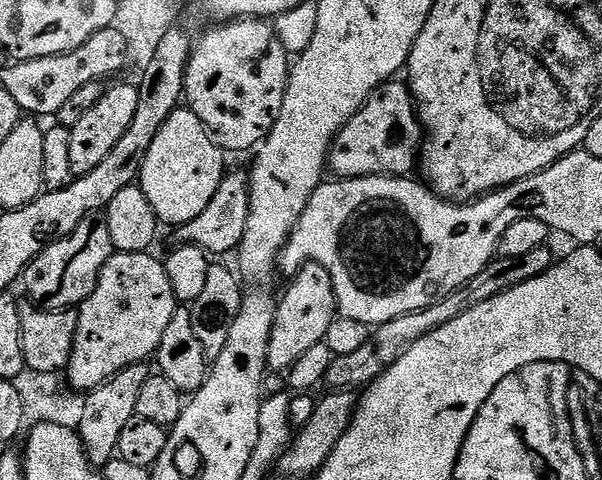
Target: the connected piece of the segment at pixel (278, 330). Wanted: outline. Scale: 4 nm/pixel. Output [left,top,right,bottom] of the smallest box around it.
[266,262,339,371]

